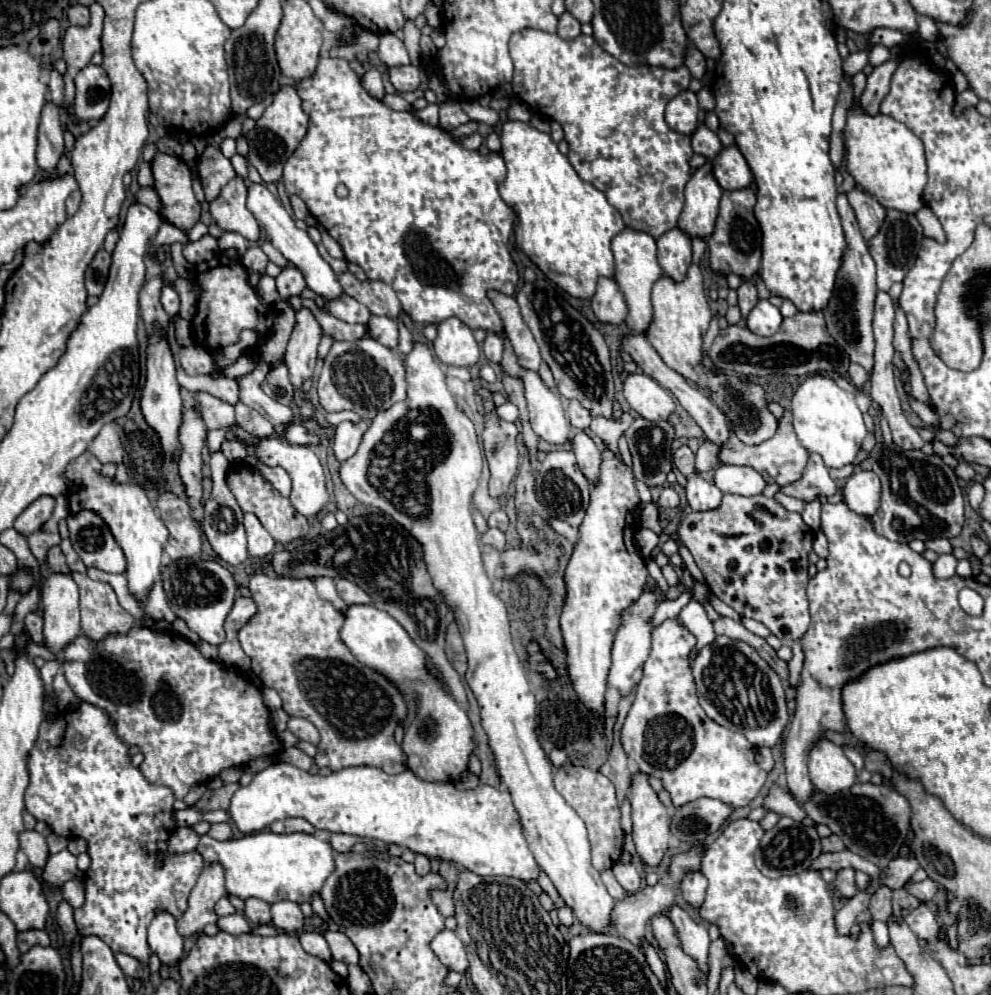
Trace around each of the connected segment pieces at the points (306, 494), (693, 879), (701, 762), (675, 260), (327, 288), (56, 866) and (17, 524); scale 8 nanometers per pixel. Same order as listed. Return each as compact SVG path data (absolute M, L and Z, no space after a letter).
M260 439L262 445L258 445L258 449L262 449L262 457L256 457L258 461L266 463L266 465L280 465L288 471L290 479L292 479L292 495L290 501L292 505L298 509L298 513L306 515L306 517L316 517L330 501L330 495L326 491L324 485L324 471L322 465L318 461L318 457L314 455L314 451L310 447L302 447L302 445L292 445L284 439Z
M688 871L680 883L680 891L684 895L684 901L692 907L700 907L706 895L706 877L700 871Z
M666 619L652 633L652 651L644 663L644 677L636 687L636 699L628 711L622 727L622 745L628 757L632 757L640 771L662 779L664 789L672 795L674 807L682 807L700 797L720 799L732 807L746 807L760 793L766 781L766 773L756 763L756 749L746 741L742 733L730 731L712 721L698 705L694 677L690 669L690 655L696 647L696 637L678 621Z
M676 227L664 233L656 243L658 243L658 263L662 267L662 275L676 283L684 281L688 267L692 263L690 239Z
M254 183L248 185L248 209L254 213L254 217L258 219L258 223L264 227L266 235L270 237L270 243L272 243L292 265L296 265L296 267L302 271L308 289L312 289L316 295L324 297L326 301L338 299L338 297L344 293L342 287L340 287L340 283L338 283L336 273L334 273L332 267L320 257L320 253L318 253L316 245L312 243L312 239L308 237L308 233L302 231L302 229L298 229L298 227L294 225L294 219L286 213L286 209L282 207L282 203L280 203L264 185L254 185Z
M64 849L56 855L50 855L42 877L54 887L62 887L70 879L82 879L82 871L76 865L76 857Z
M40 497L18 515L18 519L14 521L14 529L24 537L40 531L46 519L52 515L52 509L54 509L54 497Z

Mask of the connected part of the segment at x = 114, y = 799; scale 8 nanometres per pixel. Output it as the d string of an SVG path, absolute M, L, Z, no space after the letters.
M80 703L76 709L68 711L68 713L60 713L56 715L54 719L44 719L42 725L40 725L40 735L38 735L38 741L30 753L30 761L28 761L28 771L30 771L30 785L26 789L26 811L30 811L36 819L44 821L56 835L64 835L68 837L74 835L74 837L82 837L86 843L88 843L88 855L92 859L86 875L84 875L84 887L86 887L86 903L74 911L74 921L76 921L76 927L78 927L78 933L80 935L96 935L100 937L106 945L114 947L114 951L120 951L120 953L126 953L134 959L138 959L140 963L148 965L148 959L150 959L150 947L146 943L146 929L150 925L150 921L154 919L156 913L170 913L174 915L176 919L182 917L182 913L186 911L188 907L188 897L190 897L190 891L194 889L200 873L202 873L202 857L198 851L190 851L190 853L172 853L172 855L164 855L162 857L162 851L168 851L168 839L170 835L176 831L176 819L174 819L174 791L166 785L154 785L150 783L142 771L138 767L132 765L130 761L130 753L128 753L128 745L116 735L116 725L112 721L112 717L108 717L102 709L90 705L90 703Z

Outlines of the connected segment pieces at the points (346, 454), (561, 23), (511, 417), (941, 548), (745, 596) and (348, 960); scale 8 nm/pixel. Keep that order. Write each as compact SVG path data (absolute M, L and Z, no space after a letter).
M342 421L336 427L336 433L334 433L334 457L340 463L344 463L344 461L348 461L350 457L356 455L358 445L360 445L362 435L366 433L366 429L368 429L368 425L364 421L358 421L358 423Z
M568 11L558 17L558 35L564 39L572 39L580 35L580 23Z
M510 401L498 405L498 407L496 407L496 415L498 415L500 419L504 419L504 421L512 421L512 423L518 421L518 409L516 409Z
M930 539L930 541L926 541L926 549L932 549L932 551L936 551L936 553L950 553L952 551L952 545L950 545L950 541L948 539Z
M724 495L720 507L712 511L692 511L684 517L678 527L680 543L692 553L694 563L700 567L710 591L738 611L744 617L756 619L764 623L772 635L776 635L782 643L790 643L800 639L808 625L808 599L806 599L806 585L808 585L808 551L812 549L814 533L802 521L800 513L790 513L784 509L774 497L754 495Z
M327 930L323 933L323 936L328 943L328 947L330 947L330 951L332 951L332 957L336 961L344 961L346 965L356 965L358 963L358 951L344 933Z

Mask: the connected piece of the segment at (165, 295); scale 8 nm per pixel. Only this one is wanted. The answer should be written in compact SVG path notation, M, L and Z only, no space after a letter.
M166 283L164 287L162 287L162 295L160 295L160 303L162 303L162 307L164 307L164 311L170 315L170 317L174 317L174 315L178 315L178 307L180 307L180 299L178 299L178 293L172 289L172 285L170 283Z

